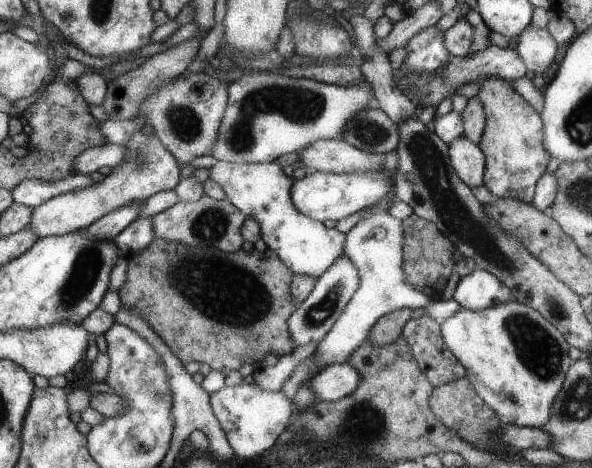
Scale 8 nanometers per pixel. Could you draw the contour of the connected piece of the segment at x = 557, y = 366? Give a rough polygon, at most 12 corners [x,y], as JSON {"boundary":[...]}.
{"boundary":[[513,300],[438,320],[501,423],[541,429],[570,366]]}

